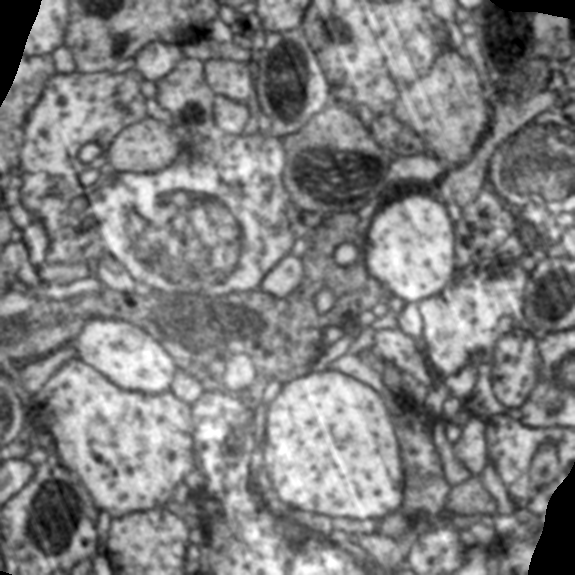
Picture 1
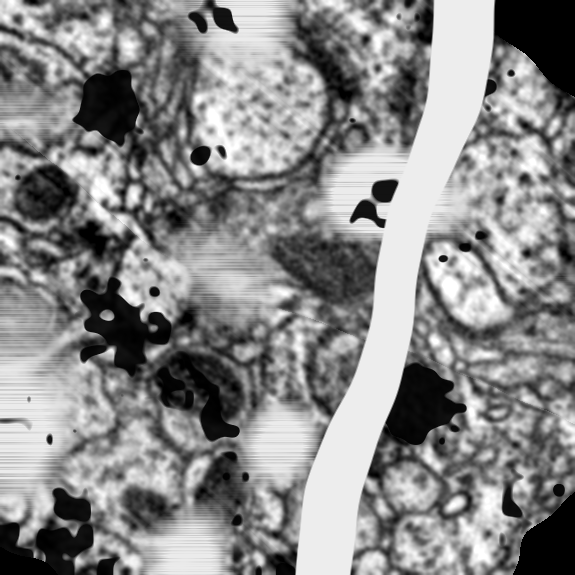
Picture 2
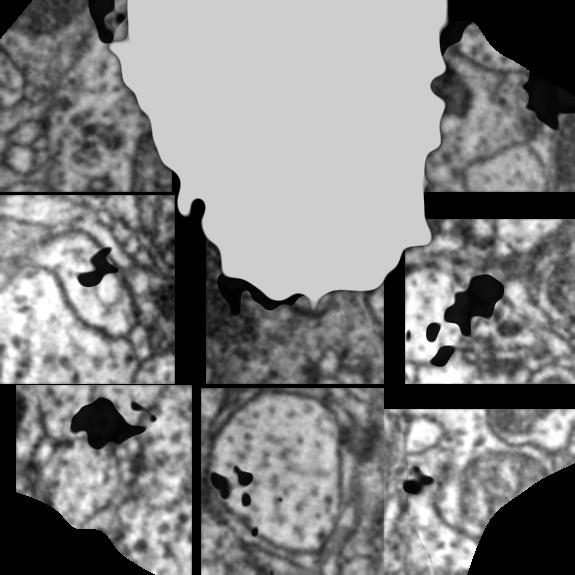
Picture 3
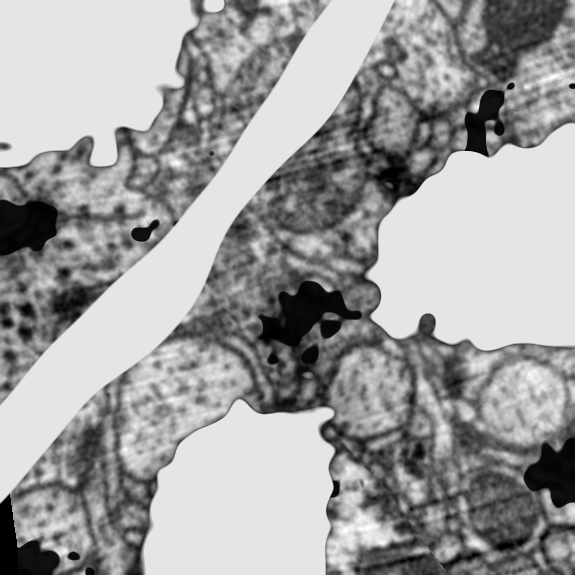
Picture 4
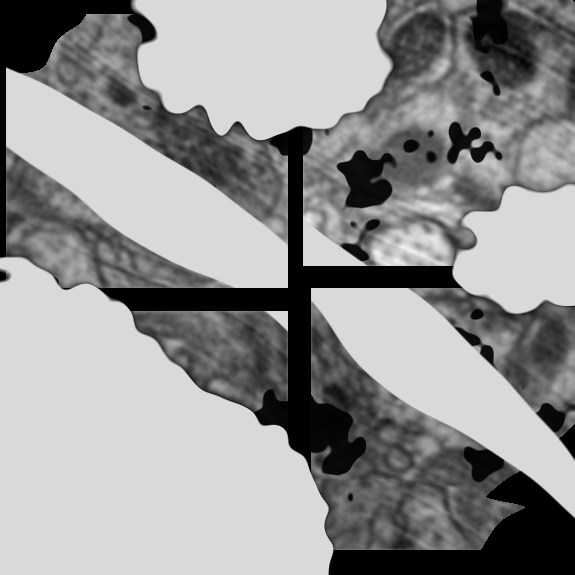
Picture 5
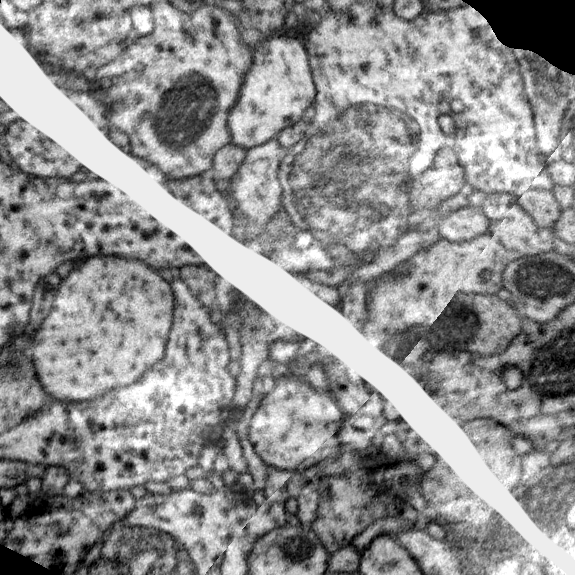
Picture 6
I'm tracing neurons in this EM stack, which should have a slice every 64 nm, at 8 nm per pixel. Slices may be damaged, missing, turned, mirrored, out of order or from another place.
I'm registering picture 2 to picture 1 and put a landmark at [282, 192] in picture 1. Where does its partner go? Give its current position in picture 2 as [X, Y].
[257, 385]

